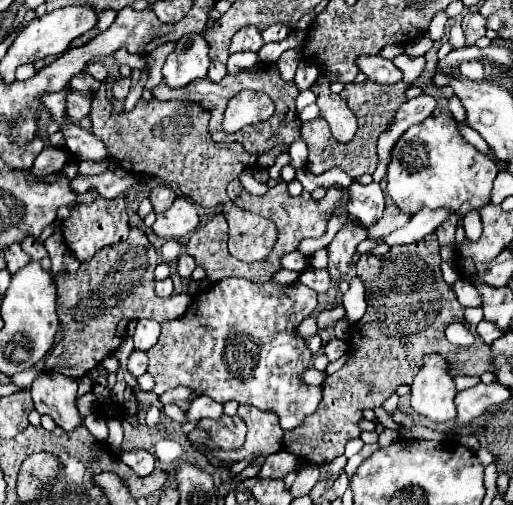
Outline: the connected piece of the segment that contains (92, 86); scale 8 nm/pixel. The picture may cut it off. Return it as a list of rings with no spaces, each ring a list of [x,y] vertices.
[[[77,74],[71,78],[71,88],[76,88],[77,91],[82,93],[94,93],[101,86],[101,82],[98,82],[89,74]]]

